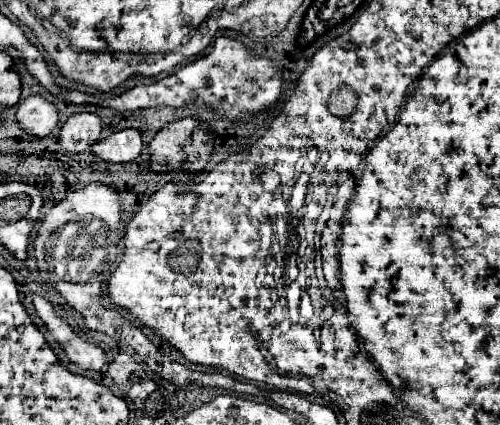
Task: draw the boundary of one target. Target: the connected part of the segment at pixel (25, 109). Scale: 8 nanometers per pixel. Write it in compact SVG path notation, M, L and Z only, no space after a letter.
M29 95L17 105L17 121L21 129L31 137L47 137L59 121L57 107L45 101L41 95Z

